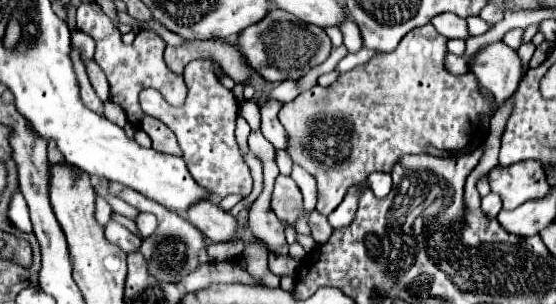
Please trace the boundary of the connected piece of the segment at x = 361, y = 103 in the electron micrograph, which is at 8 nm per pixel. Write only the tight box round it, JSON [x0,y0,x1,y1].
[278,24,492,216]

